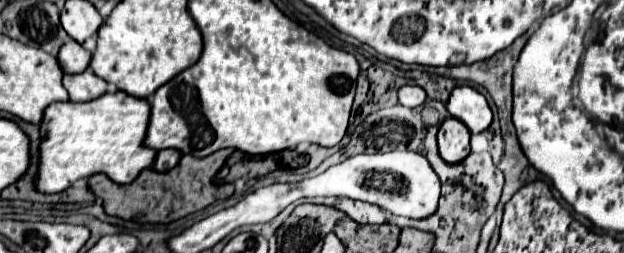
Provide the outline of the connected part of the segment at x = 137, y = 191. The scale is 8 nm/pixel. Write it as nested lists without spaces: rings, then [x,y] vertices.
[[[221,149],[205,159],[195,157],[181,157],[177,167],[173,167],[167,173],[153,173],[153,169],[145,169],[139,173],[135,183],[129,185],[117,185],[111,183],[105,175],[93,175],[87,181],[87,187],[103,201],[103,209],[107,215],[115,215],[121,219],[143,219],[149,223],[167,223],[177,221],[193,211],[201,211],[213,201],[227,199],[233,193],[233,185],[213,185],[213,177],[223,167],[227,155],[231,155],[233,149]]]

